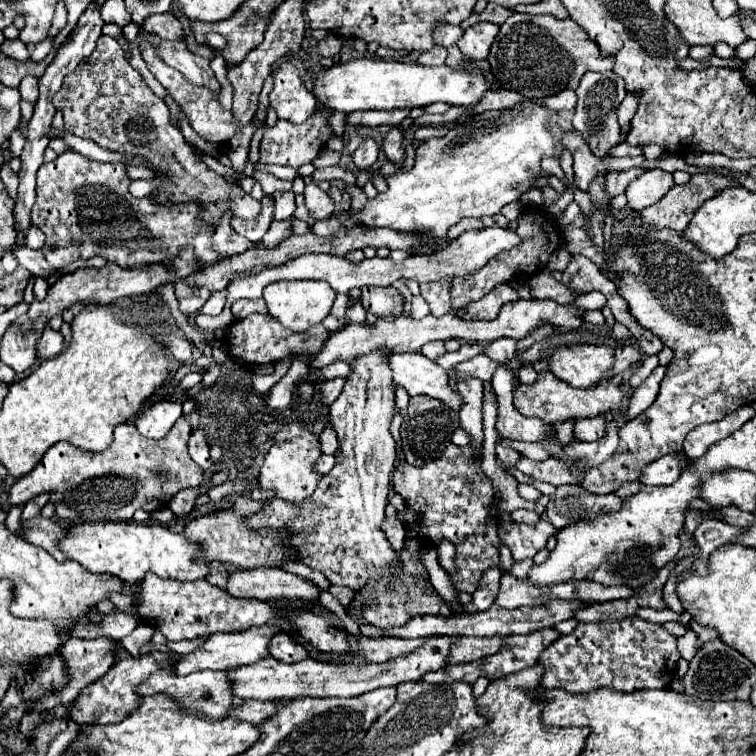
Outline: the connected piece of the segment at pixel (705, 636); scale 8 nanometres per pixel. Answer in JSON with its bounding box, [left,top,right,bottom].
[690,621,718,641]

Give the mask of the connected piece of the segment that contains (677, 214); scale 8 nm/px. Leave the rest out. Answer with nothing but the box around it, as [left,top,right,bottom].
[642,173,738,231]

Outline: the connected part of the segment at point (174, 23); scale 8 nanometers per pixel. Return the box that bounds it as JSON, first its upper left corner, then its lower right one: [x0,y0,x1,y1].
[142,11,182,39]

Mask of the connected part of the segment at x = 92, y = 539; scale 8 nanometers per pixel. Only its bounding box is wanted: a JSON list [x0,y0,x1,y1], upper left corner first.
[60,521,208,583]

